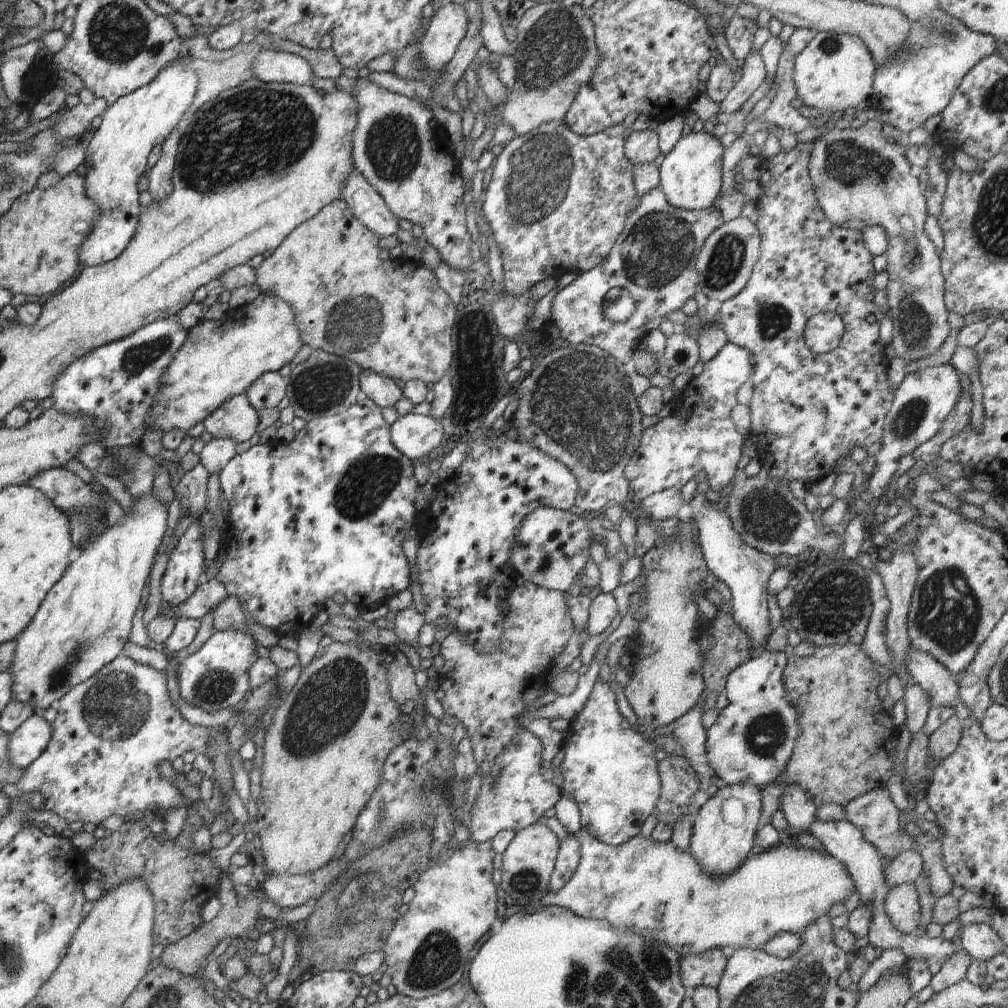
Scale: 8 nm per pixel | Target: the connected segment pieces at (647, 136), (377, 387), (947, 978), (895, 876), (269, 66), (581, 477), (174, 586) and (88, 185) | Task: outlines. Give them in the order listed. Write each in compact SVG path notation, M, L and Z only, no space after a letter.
M650 130L633 131L625 142L626 158L634 167L654 163L660 152L658 135Z
M362 369L359 374L362 397L368 397L381 409L392 408L403 396L394 379L377 375L374 371Z
M958 948L956 952L949 956L942 965L940 972L932 975L929 984L934 993L940 992L949 986L955 985L966 976L968 966L972 964L972 957L962 948Z
M906 850L896 855L885 868L885 883L892 887L915 883L921 876L923 863L917 851Z
M262 49L251 64L252 78L260 79L265 83L296 83L312 85L312 78L316 77L308 62L299 56L274 49Z
M568 345L544 356L540 364L524 374L514 386L512 398L518 399L519 407L511 423L518 431L518 439L530 441L537 449L567 466L579 484L575 510L586 516L599 515L611 505L627 506L626 496L631 486L623 470L639 447L643 435L643 414L628 378L635 369L631 358L630 362L622 364L596 345Z
M194 521L170 553L159 586L164 603L172 607L185 603L197 589L198 578L206 568L203 540L203 525Z
M180 56L160 71L152 82L113 102L101 114L102 122L90 143L85 144L85 193L99 206L99 217L79 246L79 262L84 266L111 261L131 241L142 210L138 199L139 181L146 172L148 155L154 146L168 138L172 129L182 124L183 114L192 107L198 86L198 75L191 66L192 61L190 56Z

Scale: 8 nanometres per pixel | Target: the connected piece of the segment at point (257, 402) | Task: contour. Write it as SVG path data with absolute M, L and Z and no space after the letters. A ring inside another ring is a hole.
M270 371L257 378L245 392L252 408L276 409L286 395L287 377L280 375L278 371Z

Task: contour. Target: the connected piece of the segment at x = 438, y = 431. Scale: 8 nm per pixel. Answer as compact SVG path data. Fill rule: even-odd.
M405 414L390 425L392 444L414 462L426 462L429 452L440 446L443 424L428 415Z

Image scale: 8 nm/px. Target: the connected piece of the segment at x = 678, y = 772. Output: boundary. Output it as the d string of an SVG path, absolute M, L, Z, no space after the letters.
M660 748L655 754L657 765L659 768L659 777L661 780L661 793L652 815L657 816L658 822L665 822L666 825L674 826L678 817L690 815L693 822L699 806L695 803L694 795L698 791L699 780L696 771L692 765L684 758L666 752L664 748Z

